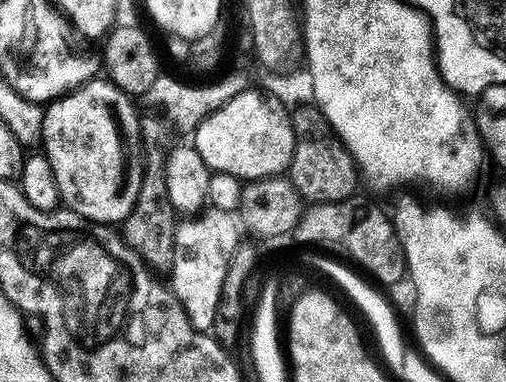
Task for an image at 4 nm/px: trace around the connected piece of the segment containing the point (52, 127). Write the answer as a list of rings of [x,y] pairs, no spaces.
[[[91,79],[86,81],[79,89],[74,89],[71,93],[57,97],[57,99],[45,106],[40,145],[46,154],[48,163],[52,163],[52,175],[56,175],[56,187],[60,187],[60,195],[62,196],[61,204],[65,208],[76,211],[76,215],[80,215],[86,221],[95,221],[101,225],[114,227],[125,221],[138,198],[138,192],[142,186],[142,170],[144,168],[144,142],[142,140],[140,116],[138,117],[137,111],[134,110],[135,102],[132,100],[130,94],[120,91],[120,87],[116,87],[109,79],[98,80]]]

